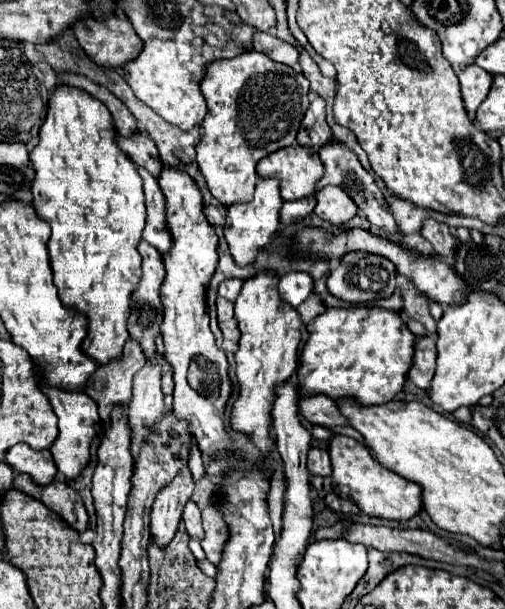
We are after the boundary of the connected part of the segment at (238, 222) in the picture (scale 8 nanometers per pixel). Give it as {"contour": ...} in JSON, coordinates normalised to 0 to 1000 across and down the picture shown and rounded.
{"contour":[[[515,294],[507,300],[507,314],[503,314],[503,327],[491,333],[467,333],[451,340],[451,353],[448,353],[448,369],[444,369],[444,389],[451,396],[455,415],[463,422],[463,429],[471,435],[491,435],[503,429],[507,412],[519,409],[535,386],[547,383],[550,369],[554,369],[554,343],[558,343],[562,327],[554,323],[554,304],[547,304],[547,297],[539,294]]]}

